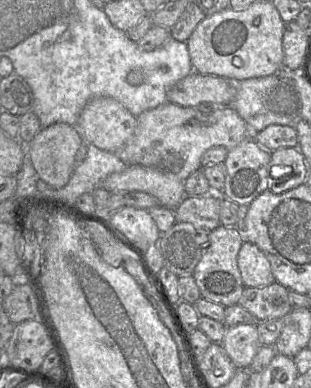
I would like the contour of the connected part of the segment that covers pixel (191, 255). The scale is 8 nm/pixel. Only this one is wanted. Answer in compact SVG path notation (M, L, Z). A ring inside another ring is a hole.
M176 222L167 232L161 233L159 249L164 260L164 267L179 278L191 276L209 246L209 231L200 229L188 222Z

